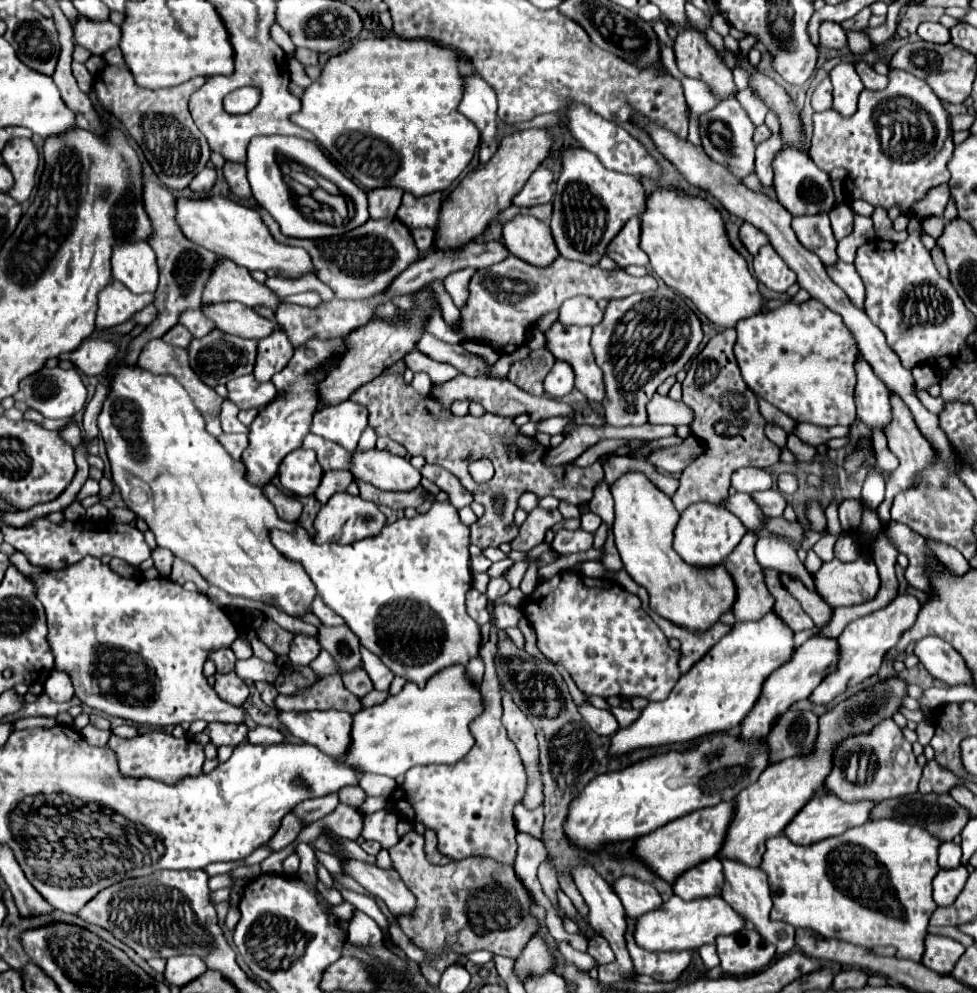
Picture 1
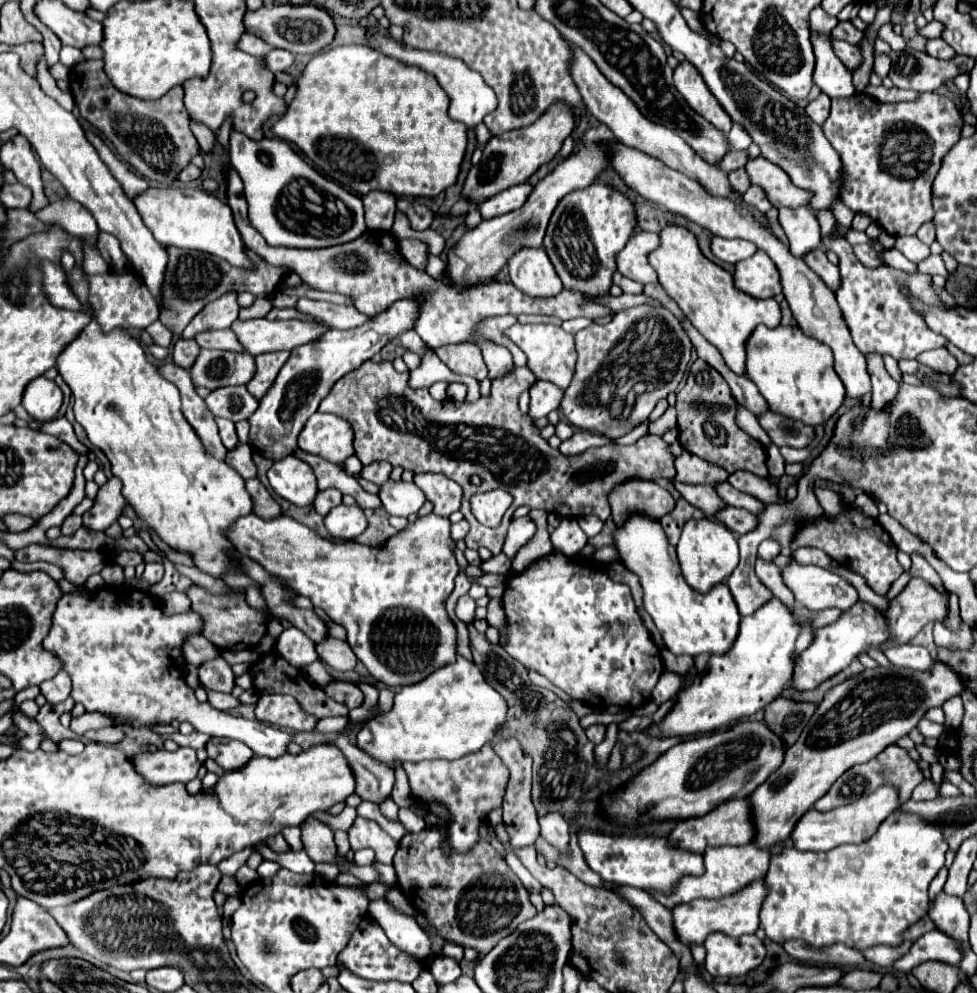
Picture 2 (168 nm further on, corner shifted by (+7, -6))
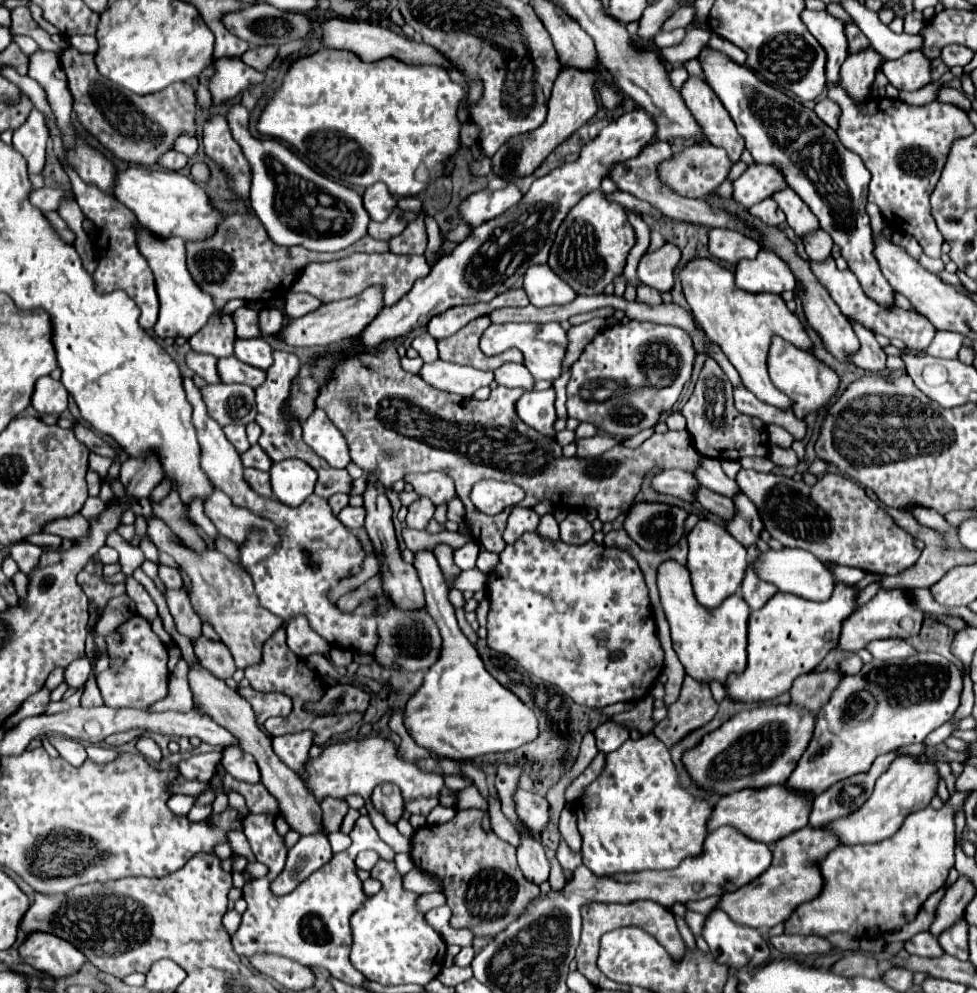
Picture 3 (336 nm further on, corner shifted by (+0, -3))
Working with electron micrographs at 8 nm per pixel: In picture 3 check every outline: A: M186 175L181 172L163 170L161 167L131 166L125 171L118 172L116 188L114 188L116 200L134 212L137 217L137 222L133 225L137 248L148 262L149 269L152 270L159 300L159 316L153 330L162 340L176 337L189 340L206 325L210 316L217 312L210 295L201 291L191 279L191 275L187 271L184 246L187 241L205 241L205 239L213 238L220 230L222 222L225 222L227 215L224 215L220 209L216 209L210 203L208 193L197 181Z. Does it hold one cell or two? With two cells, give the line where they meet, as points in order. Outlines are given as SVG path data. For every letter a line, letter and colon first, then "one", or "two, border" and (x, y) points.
A: two, border (137, 222), (141, 222), (161, 236), (174, 235), (181, 237), (185, 241)

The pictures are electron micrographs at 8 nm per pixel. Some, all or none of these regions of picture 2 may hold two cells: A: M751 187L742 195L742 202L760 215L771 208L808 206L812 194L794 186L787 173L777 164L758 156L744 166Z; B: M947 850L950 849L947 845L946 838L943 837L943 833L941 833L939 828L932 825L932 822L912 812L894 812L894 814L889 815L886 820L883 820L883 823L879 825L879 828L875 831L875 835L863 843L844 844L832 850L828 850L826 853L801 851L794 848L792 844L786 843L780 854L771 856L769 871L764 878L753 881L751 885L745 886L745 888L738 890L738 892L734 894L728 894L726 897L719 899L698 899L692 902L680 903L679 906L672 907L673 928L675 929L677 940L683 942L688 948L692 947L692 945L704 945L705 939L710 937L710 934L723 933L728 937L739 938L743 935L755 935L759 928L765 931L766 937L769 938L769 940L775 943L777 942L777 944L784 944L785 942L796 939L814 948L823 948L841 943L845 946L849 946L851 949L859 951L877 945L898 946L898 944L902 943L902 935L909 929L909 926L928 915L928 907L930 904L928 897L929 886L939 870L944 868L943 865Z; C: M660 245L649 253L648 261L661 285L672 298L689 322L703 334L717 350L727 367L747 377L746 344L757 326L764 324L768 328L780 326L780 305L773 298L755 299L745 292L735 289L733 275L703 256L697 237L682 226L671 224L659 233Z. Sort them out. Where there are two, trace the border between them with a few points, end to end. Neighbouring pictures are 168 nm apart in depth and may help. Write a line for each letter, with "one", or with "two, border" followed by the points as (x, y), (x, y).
A: two, border (752, 185), (755, 184), (773, 206)
B: two, border (764, 878), (767, 895), (763, 899), (759, 911), (760, 927)
C: one

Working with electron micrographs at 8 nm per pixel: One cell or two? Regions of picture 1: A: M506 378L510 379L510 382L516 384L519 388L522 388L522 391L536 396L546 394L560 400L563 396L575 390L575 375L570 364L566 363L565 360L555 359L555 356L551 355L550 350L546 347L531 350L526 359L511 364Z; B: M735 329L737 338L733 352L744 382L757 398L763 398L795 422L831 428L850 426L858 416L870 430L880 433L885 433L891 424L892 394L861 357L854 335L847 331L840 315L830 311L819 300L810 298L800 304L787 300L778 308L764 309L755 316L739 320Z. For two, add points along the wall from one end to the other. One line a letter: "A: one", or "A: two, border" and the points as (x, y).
A: two, border (556, 359), (542, 382), (543, 390), (546, 393)
B: two, border (860, 357), (854, 362), (856, 383), (854, 385), (853, 400), (857, 415)

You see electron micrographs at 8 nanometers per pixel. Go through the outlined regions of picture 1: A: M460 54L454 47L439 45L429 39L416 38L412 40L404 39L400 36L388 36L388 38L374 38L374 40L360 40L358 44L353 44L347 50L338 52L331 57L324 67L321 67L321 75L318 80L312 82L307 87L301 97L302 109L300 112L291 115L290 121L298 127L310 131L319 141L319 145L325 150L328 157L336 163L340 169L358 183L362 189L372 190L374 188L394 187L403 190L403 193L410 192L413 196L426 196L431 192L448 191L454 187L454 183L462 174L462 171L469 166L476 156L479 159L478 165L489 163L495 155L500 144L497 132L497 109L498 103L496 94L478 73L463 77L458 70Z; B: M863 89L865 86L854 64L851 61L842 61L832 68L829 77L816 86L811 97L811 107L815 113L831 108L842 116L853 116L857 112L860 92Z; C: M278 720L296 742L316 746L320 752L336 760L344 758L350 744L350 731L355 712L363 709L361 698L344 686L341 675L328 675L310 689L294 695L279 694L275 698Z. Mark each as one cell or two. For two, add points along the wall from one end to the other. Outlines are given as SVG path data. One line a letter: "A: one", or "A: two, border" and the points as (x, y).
A: two, border (465, 77), (463, 96), (459, 101), (457, 109), (471, 121), (477, 130), (478, 147)
B: two, border (829, 76), (832, 86), (831, 107)
C: two, border (277, 710), (329, 710), (332, 708), (347, 711), (350, 714)

